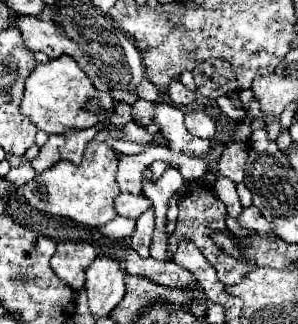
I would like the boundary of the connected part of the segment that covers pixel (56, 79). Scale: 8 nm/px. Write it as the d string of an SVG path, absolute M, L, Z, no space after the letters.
M62 54L46 64L36 64L32 74L26 78L26 90L20 104L20 112L28 116L38 130L46 134L60 134L72 128L90 128L96 124L108 124L112 112L112 96L96 90L90 78L80 70L74 58Z

